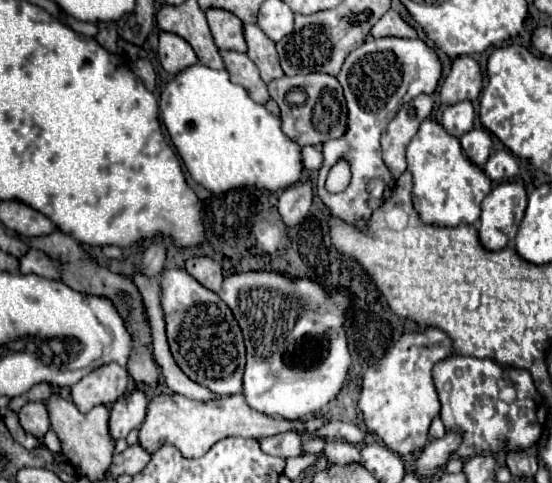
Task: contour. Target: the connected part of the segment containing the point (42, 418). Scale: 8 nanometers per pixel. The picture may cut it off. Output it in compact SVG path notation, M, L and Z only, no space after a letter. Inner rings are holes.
M40 401L26 403L24 409L20 409L18 415L20 415L20 423L22 423L24 431L32 433L38 439L42 439L44 433L50 429L50 425L48 425L48 409Z

